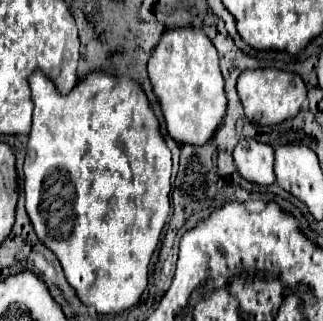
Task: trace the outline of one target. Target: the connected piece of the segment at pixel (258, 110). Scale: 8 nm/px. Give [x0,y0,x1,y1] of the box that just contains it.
[238,68,306,126]

